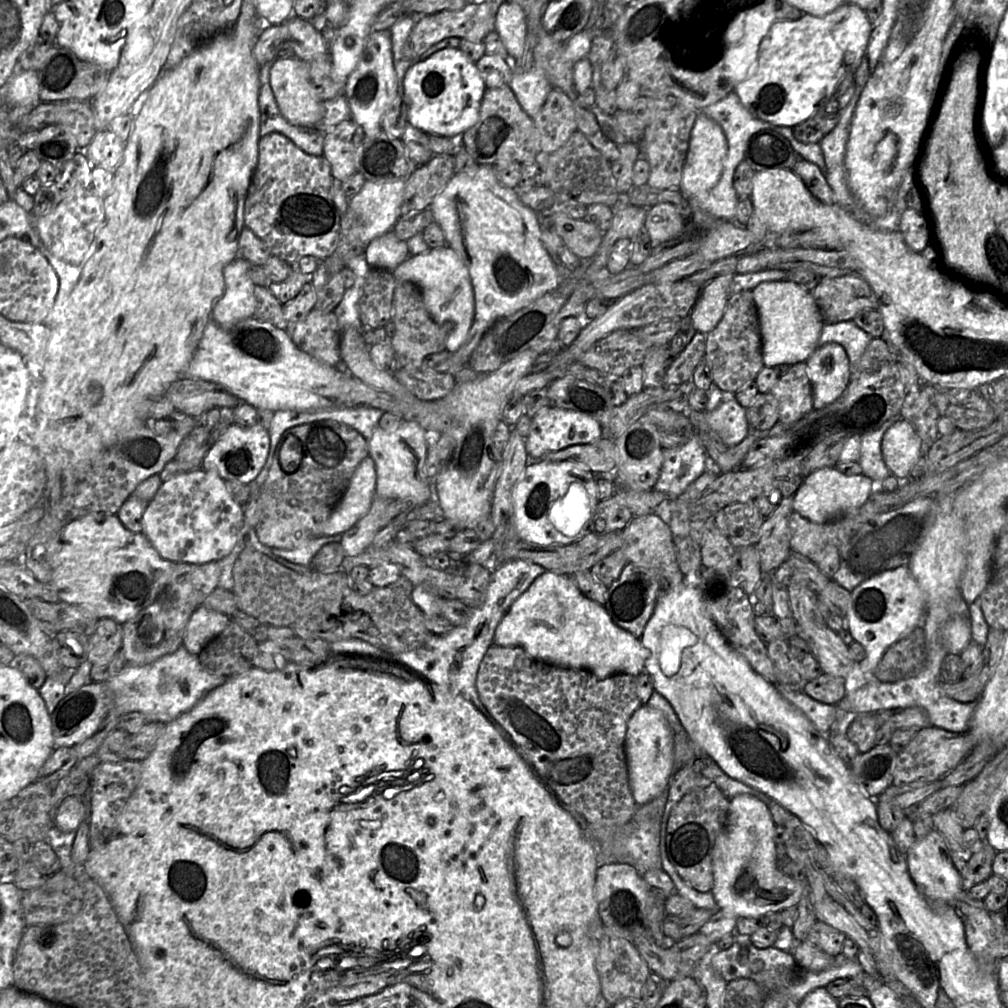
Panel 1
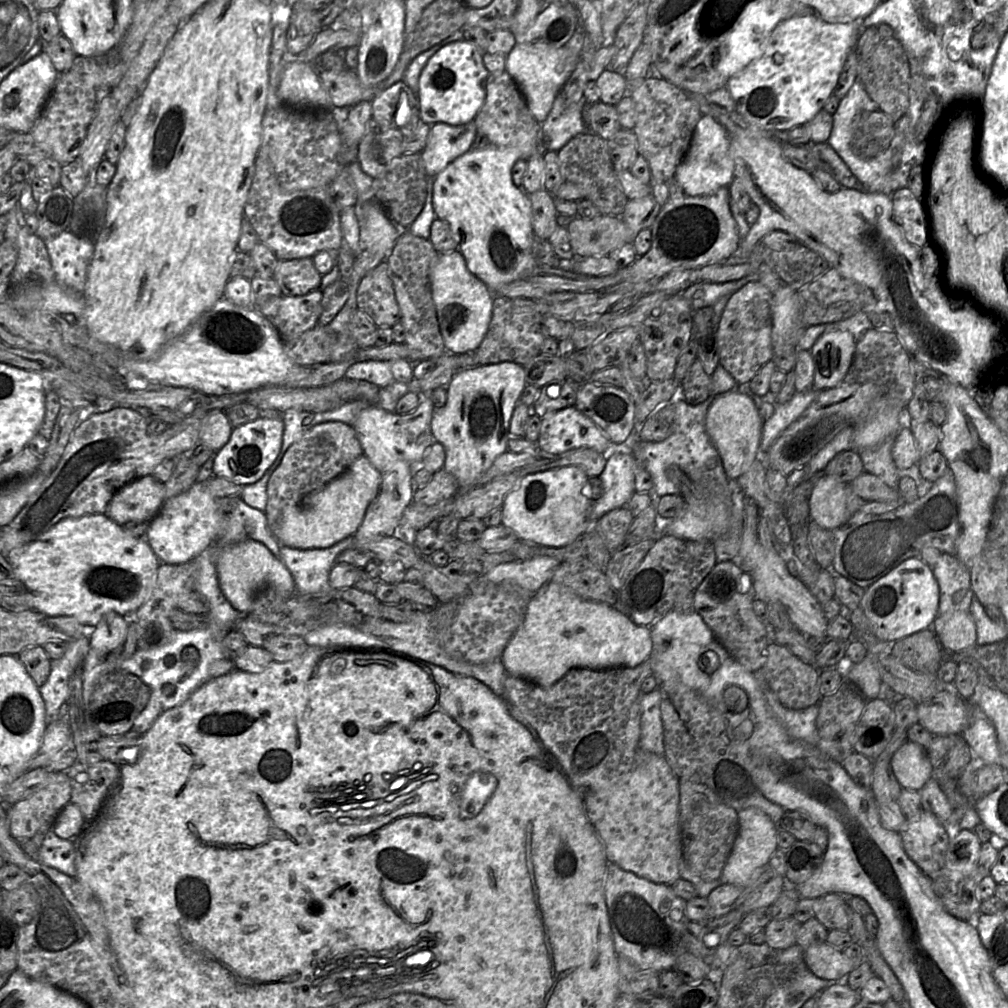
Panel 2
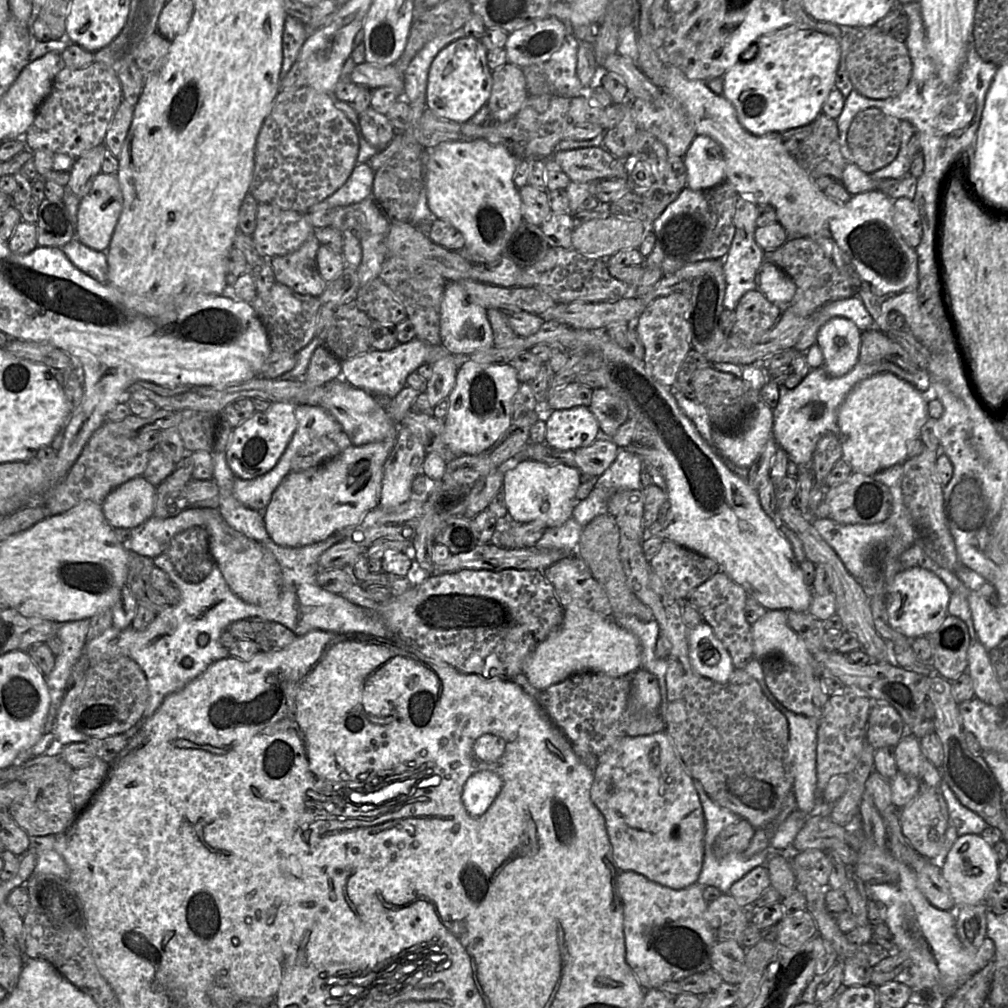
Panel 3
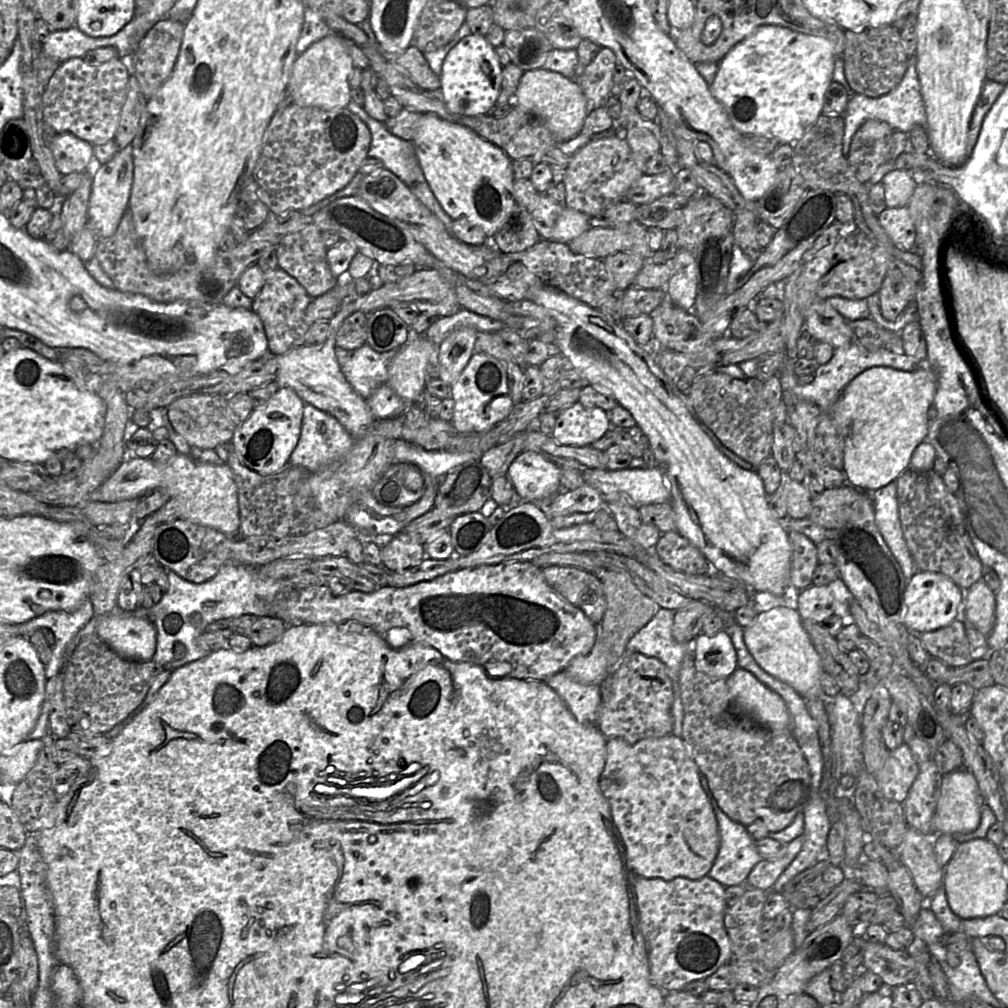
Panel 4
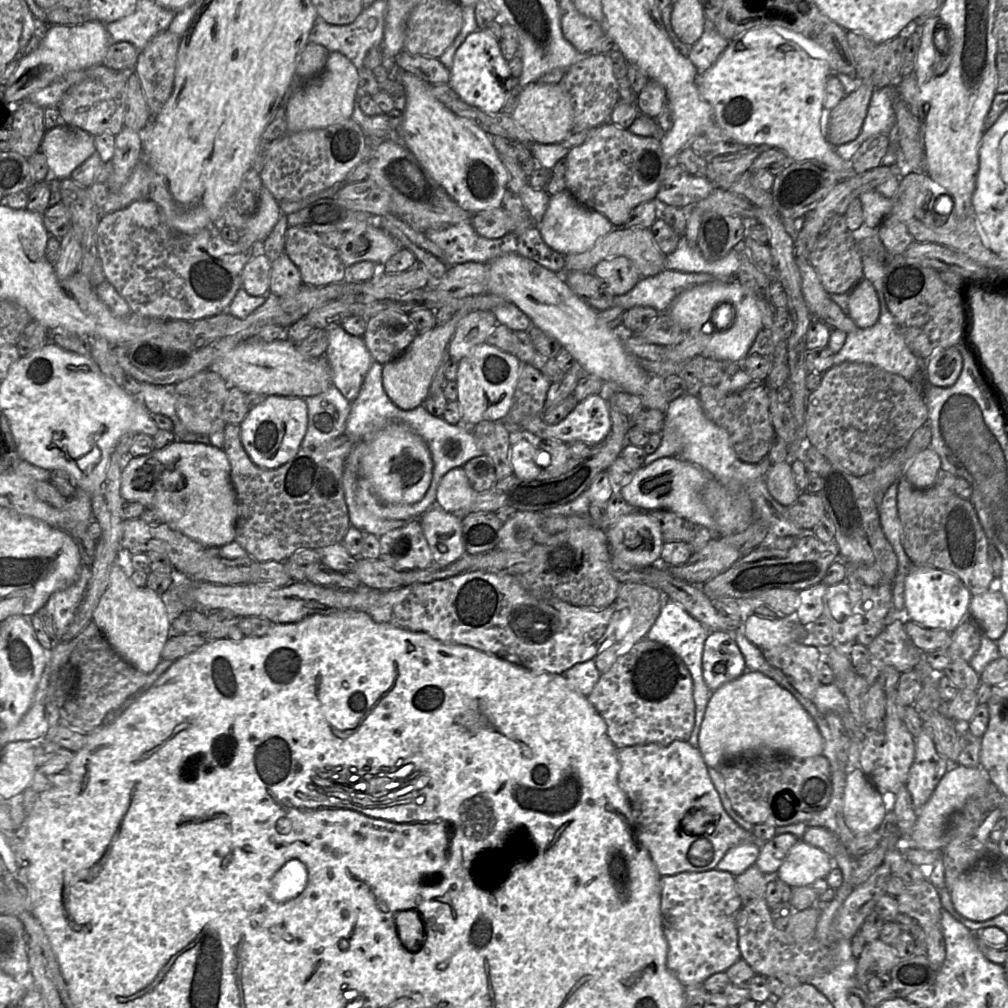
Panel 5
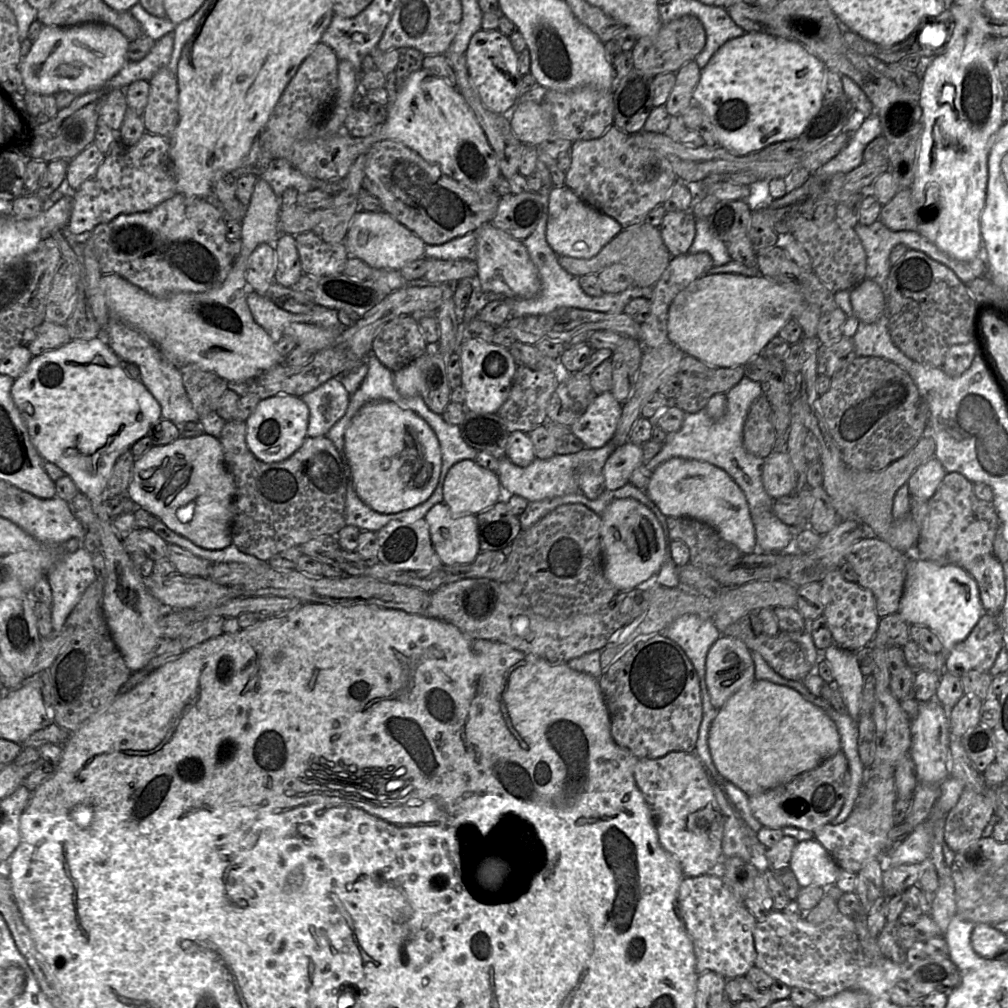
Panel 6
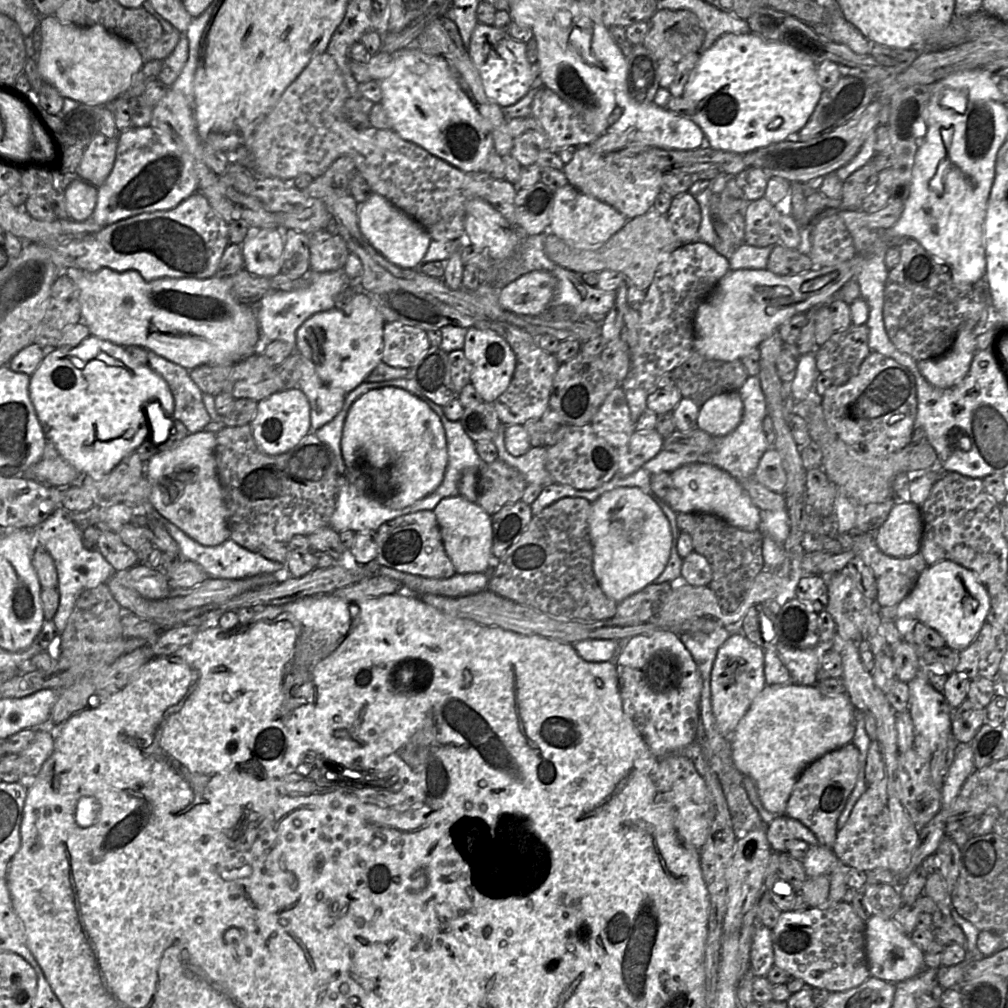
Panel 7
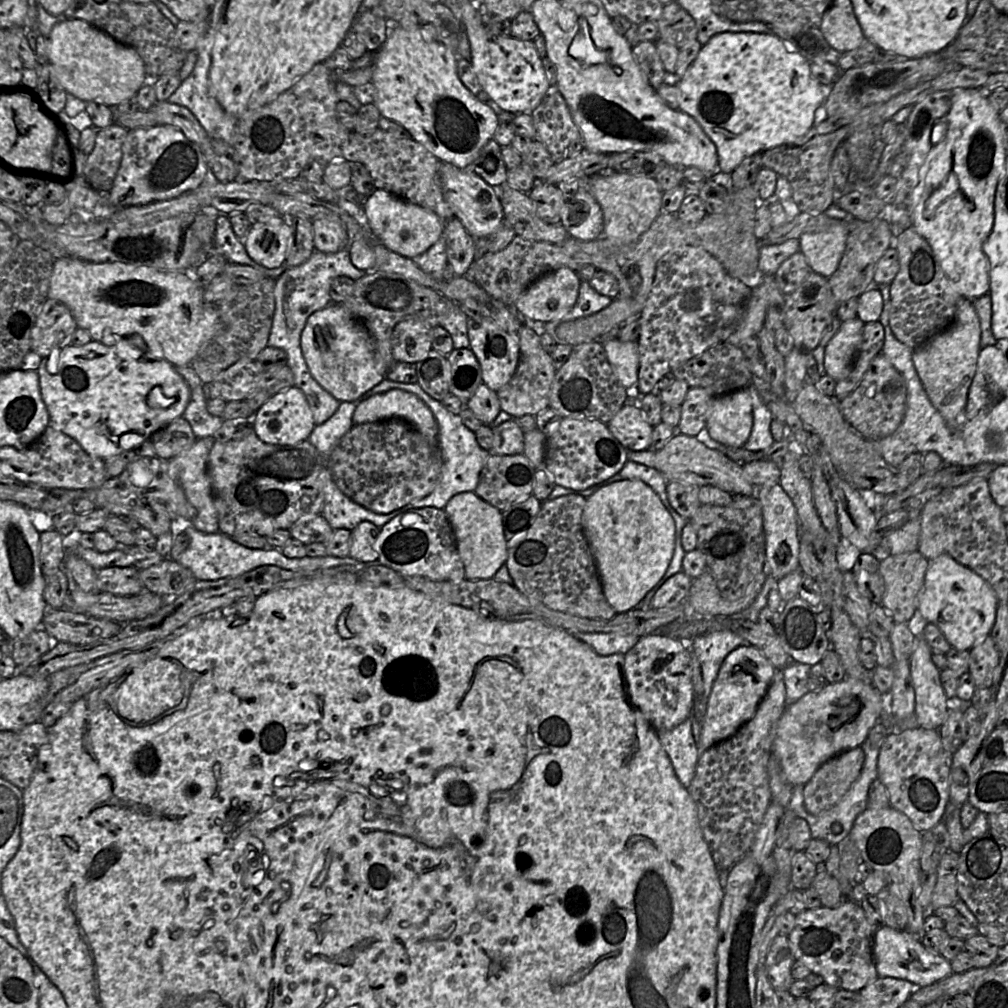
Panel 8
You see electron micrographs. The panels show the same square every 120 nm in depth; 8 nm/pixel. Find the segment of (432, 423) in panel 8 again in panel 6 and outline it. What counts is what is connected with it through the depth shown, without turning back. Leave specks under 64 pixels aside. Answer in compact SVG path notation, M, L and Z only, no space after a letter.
M375 402L365 405L361 408L352 419L350 425L345 432L345 451L348 458L348 465L350 467L351 478L359 498L374 511L381 514L396 514L408 509L412 509L424 503L435 491L442 467L442 454L439 440L429 426L429 424L418 416L415 412L407 409L402 409L394 402Z

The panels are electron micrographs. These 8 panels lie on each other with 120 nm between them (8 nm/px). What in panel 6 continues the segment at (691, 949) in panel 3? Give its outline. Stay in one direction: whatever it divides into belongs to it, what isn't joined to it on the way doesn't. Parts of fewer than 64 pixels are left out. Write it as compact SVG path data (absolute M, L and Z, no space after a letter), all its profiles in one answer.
M719 868L697 877L683 877L677 893L677 912L691 938L698 975L715 972L726 979L745 976L755 966L754 928L757 920L725 884Z

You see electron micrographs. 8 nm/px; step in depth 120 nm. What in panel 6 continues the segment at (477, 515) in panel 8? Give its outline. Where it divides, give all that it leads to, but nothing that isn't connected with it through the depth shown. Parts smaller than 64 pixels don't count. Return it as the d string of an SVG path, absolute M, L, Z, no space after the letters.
M439 503L425 520L441 564L469 564L480 553L477 515L455 516L445 503Z

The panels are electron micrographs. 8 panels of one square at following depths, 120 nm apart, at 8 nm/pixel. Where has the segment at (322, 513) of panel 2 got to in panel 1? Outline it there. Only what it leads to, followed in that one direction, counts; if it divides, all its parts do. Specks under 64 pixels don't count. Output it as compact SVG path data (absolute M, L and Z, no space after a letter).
M368 455L355 470L344 494L324 523L322 536L342 535L350 530L370 510L375 489L375 463Z

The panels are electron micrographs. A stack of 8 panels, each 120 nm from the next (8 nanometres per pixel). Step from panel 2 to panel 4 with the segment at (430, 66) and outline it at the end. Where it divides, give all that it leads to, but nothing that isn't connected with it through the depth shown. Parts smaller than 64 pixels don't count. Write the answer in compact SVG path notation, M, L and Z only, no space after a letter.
M470 33L462 38L446 55L439 75L439 91L448 111L470 117L488 115L502 90L502 69L486 36Z

